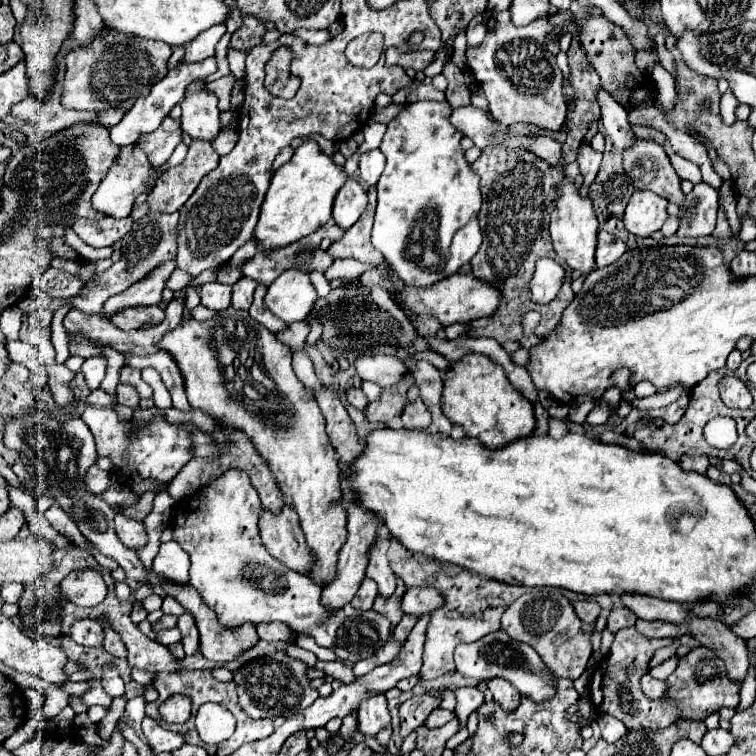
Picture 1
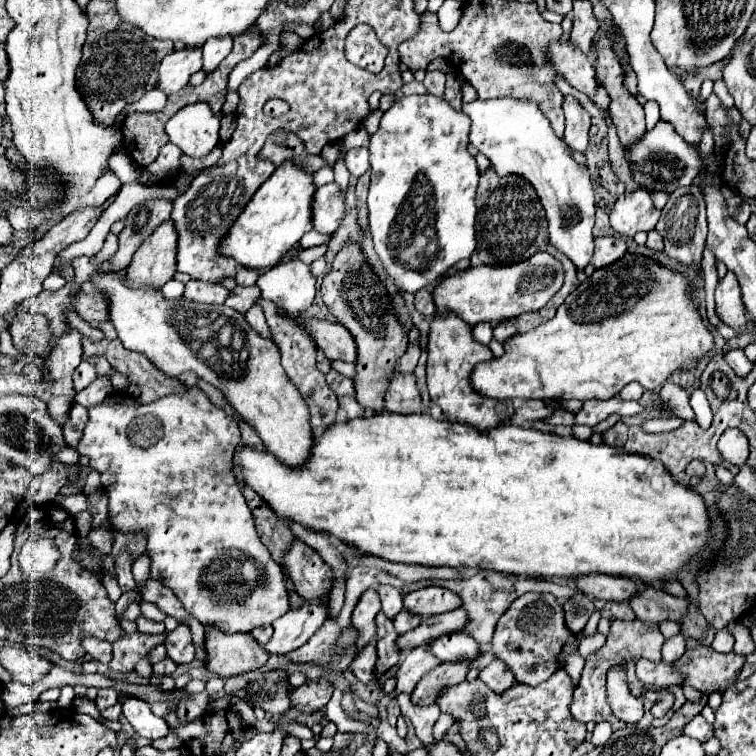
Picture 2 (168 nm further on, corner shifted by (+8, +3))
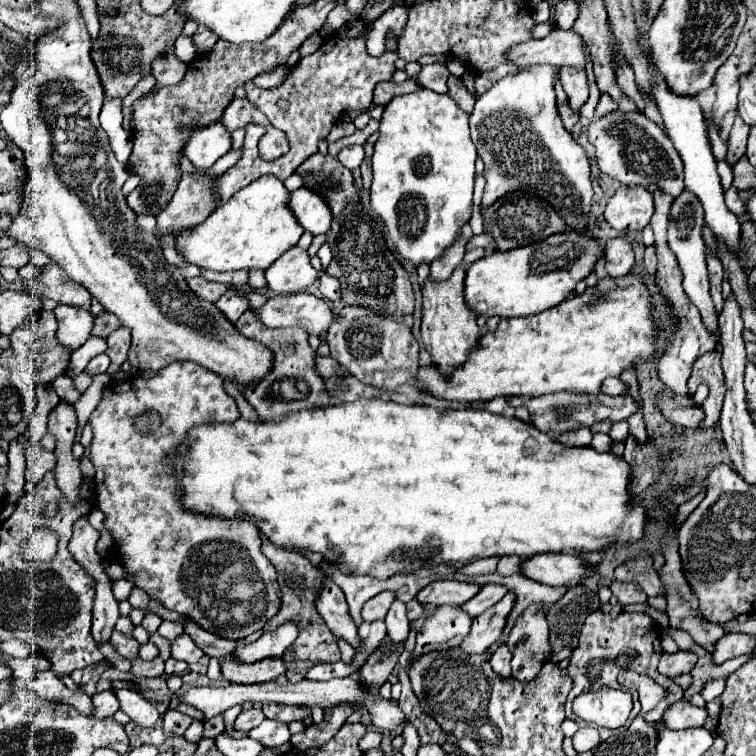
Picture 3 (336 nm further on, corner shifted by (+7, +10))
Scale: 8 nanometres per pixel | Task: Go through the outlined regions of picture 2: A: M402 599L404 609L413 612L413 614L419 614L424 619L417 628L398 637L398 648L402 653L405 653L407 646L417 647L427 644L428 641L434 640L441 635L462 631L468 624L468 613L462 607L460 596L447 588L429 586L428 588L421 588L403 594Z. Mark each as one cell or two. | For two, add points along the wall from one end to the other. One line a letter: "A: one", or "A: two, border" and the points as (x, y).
A: two, border (461, 607), (442, 613), (423, 618)

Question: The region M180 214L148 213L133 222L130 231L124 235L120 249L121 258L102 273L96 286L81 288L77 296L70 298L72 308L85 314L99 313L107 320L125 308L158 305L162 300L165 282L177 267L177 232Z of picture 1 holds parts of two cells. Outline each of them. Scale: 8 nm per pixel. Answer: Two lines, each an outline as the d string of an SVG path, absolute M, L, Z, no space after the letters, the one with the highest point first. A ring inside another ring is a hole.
M148 213L138 221L133 222L130 231L124 235L120 249L121 258L102 273L96 286L90 289L81 288L77 296L70 298L72 308L85 314L102 313L103 303L113 295L121 294L131 285L141 282L150 272L165 264L168 260L176 260L177 232L180 214Z
M168 260L167 263L154 268L141 282L131 285L121 294L109 297L103 303L101 315L110 320L125 308L158 305L162 300L162 292L166 289L165 282L176 267L176 260Z

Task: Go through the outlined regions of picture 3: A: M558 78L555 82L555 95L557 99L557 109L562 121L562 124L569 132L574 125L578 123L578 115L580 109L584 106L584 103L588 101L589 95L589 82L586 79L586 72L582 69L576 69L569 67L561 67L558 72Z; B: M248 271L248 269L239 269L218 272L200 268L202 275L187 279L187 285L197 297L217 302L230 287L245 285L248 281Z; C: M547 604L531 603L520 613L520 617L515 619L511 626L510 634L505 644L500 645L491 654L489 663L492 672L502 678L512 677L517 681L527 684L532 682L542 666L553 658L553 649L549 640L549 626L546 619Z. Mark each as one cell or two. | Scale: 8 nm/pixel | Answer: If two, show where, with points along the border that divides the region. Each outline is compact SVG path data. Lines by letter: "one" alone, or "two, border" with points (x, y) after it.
A: two, border (559, 79), (568, 105), (577, 112)
B: two, border (201, 276), (212, 281), (222, 282), (229, 287)
C: two, border (505, 643), (512, 655), (510, 661), (511, 676)

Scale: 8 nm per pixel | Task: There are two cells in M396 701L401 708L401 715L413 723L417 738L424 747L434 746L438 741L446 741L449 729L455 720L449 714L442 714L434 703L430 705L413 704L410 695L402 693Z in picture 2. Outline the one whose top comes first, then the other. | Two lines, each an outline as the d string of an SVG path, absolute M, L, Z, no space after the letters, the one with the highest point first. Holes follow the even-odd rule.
M402 693L396 701L401 708L401 715L413 723L417 738L423 742L424 747L434 746L438 742L433 737L433 729L435 722L442 714L439 707L434 703L430 705L413 704L410 695Z
M441 714L435 722L433 729L433 737L437 741L446 741L446 736L449 732L449 729L453 727L455 720L449 714Z

